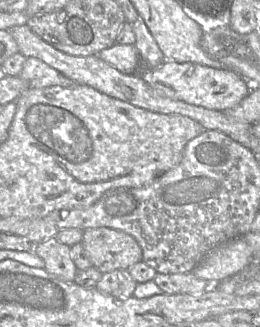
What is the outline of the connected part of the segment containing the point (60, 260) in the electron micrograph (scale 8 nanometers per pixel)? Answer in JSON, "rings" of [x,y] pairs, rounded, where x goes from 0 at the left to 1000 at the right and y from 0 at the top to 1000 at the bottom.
{"rings":[[[200,725],[138,746],[131,771],[169,798],[169,823],[196,841],[277,862],[296,832],[273,786],[273,755],[238,746]]]}

